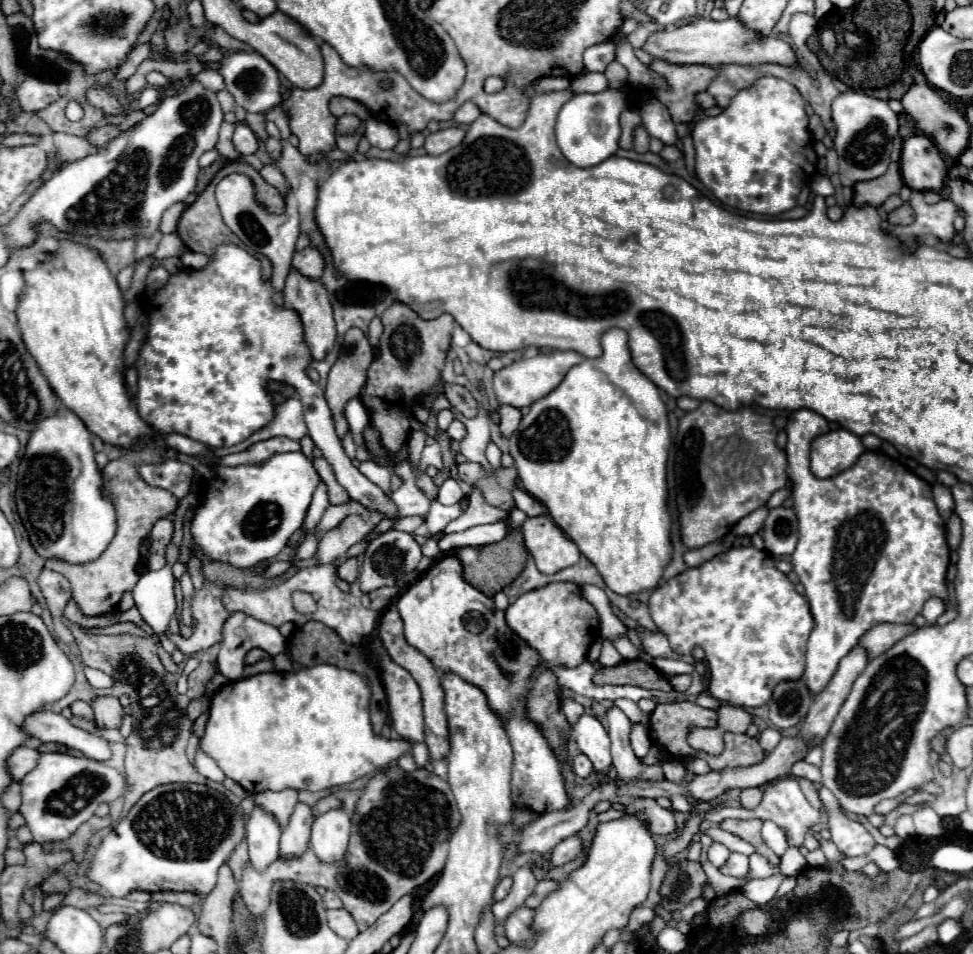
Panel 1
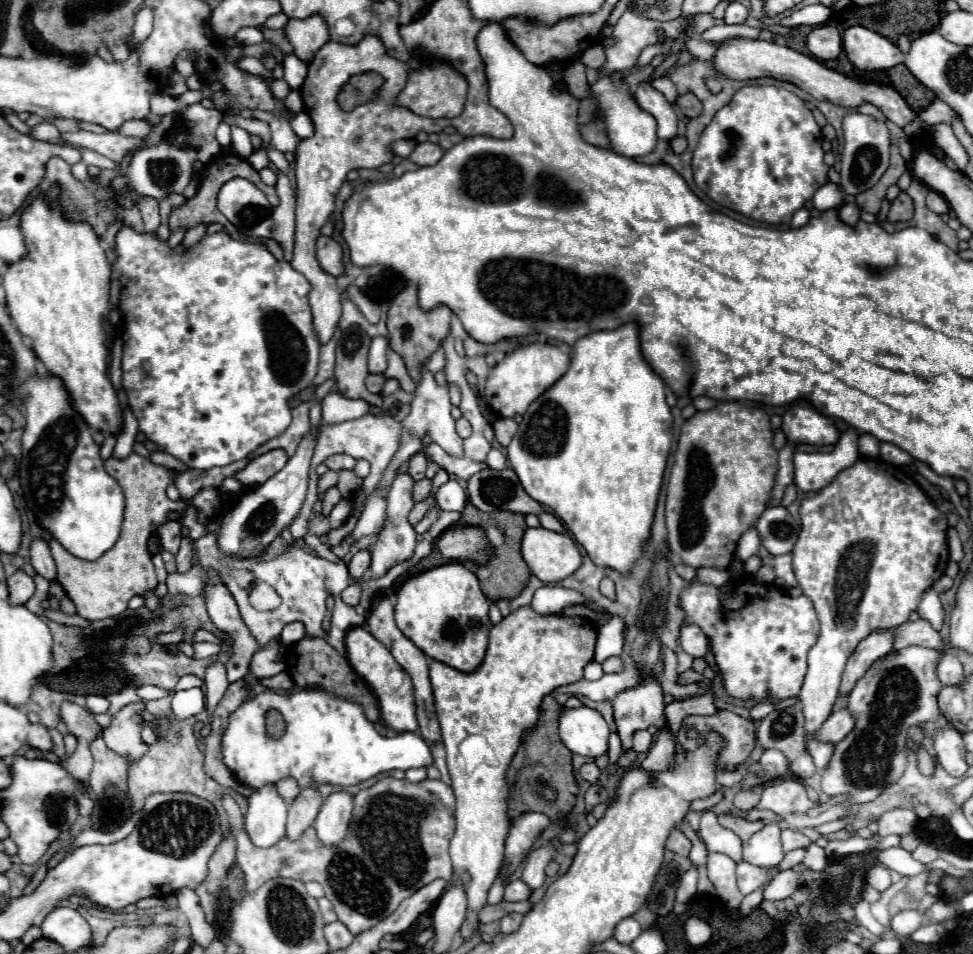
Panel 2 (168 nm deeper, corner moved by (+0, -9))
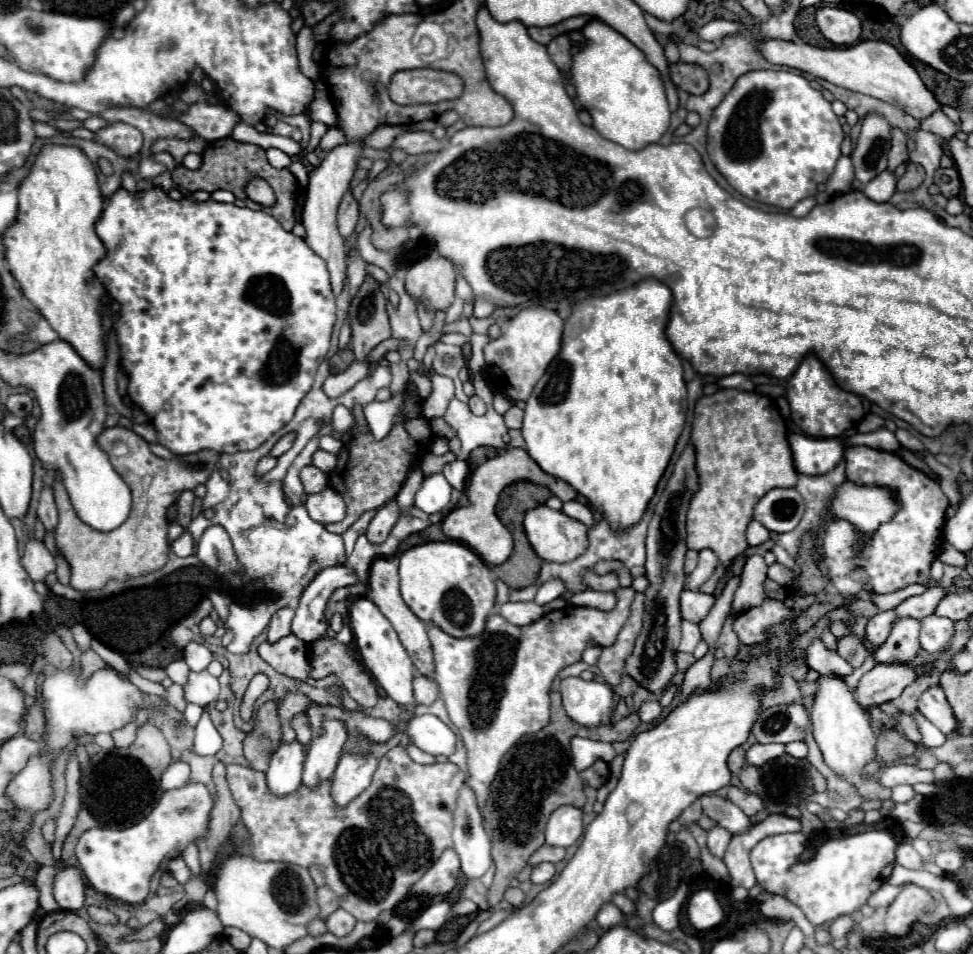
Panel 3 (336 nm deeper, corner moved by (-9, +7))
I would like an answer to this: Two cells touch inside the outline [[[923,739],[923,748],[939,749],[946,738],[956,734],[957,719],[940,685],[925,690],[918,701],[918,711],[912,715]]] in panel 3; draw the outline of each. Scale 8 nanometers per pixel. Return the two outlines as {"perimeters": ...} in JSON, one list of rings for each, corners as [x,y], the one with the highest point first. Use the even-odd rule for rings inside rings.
{"perimeters":[[[[933,685],[921,694],[918,712],[936,728],[939,728],[946,738],[956,734],[957,719],[954,719],[953,709],[950,708],[940,685]]],[[[916,712],[912,715],[914,718],[915,723],[917,724],[923,739],[922,746],[923,748],[930,750],[930,749],[939,749],[946,742],[946,736],[936,728],[929,720],[924,718],[920,712]]]]}

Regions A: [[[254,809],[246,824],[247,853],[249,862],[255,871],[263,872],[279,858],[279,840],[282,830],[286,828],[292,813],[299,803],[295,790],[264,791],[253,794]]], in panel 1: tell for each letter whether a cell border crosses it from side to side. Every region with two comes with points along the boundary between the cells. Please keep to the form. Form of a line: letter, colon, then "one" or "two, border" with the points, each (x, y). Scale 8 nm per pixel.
A: two, border (254, 806), (257, 805), (265, 810), (281, 830)

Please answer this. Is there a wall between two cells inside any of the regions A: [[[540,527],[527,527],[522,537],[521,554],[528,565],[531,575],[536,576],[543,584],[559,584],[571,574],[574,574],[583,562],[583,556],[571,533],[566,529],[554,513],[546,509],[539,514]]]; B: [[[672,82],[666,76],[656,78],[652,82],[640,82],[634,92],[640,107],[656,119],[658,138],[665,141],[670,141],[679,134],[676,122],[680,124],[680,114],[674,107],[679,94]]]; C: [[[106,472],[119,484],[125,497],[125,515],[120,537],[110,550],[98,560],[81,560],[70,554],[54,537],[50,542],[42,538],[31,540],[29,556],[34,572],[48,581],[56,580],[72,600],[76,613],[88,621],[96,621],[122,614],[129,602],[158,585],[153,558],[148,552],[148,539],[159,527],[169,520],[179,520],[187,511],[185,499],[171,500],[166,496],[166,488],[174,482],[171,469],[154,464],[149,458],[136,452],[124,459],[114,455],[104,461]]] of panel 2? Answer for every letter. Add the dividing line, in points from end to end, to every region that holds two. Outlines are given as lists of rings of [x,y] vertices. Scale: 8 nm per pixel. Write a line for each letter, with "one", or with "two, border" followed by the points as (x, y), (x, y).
A: two, border (540, 525), (554, 531), (567, 532)
B: two, border (650, 83), (662, 94), (673, 106)
C: two, border (49, 543), (50, 553), (55, 565), (55, 579)

